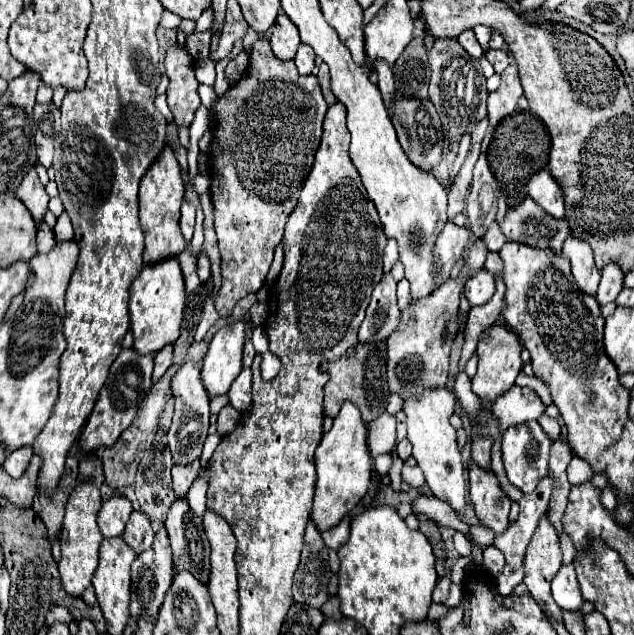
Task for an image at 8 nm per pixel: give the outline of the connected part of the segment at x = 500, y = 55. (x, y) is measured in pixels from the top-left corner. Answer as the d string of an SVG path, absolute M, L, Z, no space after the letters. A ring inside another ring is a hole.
M491 48L491 50L485 54L485 58L491 62L491 66L495 68L497 74L501 74L501 72L507 68L507 64L509 64L509 54L503 52L503 50L493 50L493 48Z

